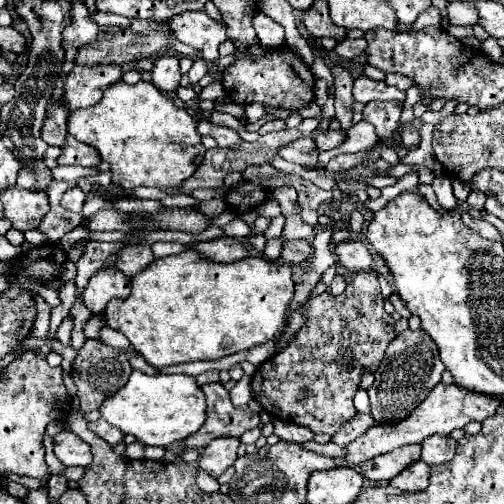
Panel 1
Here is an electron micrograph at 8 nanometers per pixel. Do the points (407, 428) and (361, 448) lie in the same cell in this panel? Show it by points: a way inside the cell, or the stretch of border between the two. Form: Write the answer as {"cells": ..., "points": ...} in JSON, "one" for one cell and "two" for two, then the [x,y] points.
{"cells":"one","points":[[368,450]]}

